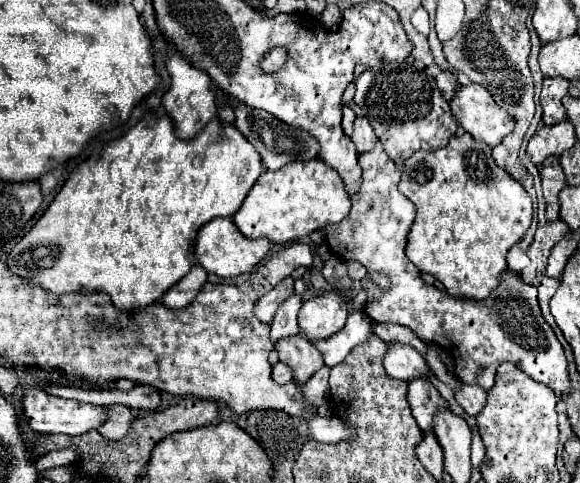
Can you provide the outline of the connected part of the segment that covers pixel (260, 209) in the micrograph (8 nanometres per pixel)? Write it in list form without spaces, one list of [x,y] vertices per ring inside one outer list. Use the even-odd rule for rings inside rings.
[[[310,159],[290,161],[278,171],[264,171],[232,219],[242,235],[250,239],[268,237],[272,243],[292,243],[316,229],[342,221],[348,213],[350,197],[342,177],[322,159]]]

